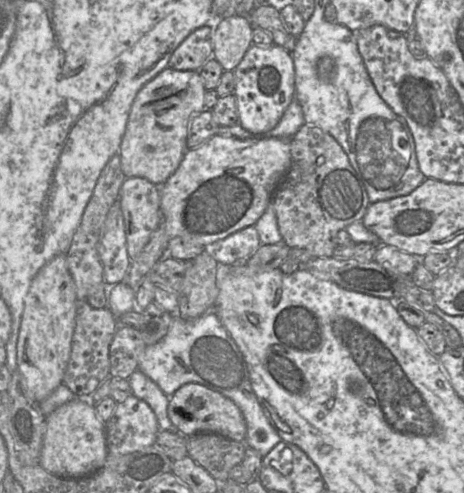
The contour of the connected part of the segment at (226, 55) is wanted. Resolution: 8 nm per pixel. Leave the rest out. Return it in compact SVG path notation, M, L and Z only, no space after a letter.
M229 16L215 22L212 31L212 58L224 71L234 71L252 46L253 26L249 17Z

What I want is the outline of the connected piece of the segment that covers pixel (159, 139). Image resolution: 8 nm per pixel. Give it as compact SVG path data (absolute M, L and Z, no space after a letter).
M168 67L142 87L132 104L119 149L126 178L145 178L160 187L175 173L187 151L190 121L205 109L205 92L198 71Z

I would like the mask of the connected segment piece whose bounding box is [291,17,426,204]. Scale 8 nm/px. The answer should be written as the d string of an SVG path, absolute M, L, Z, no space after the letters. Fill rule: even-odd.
M313 18L306 24L305 31L297 38L291 52L295 70L295 98L301 105L305 124L320 128L340 144L363 181L371 204L411 193L426 177L419 169L415 143L408 125L376 91L358 51L355 32L336 22L326 21L328 25L310 26L308 32L307 26ZM322 56L330 56L334 60L334 76L330 80L319 79L316 61Z

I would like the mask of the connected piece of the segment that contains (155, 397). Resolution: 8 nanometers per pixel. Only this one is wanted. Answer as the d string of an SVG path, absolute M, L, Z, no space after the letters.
M139 369L135 370L127 380L132 395L145 401L155 413L160 430L177 432L167 412L170 396L166 395L154 381Z

